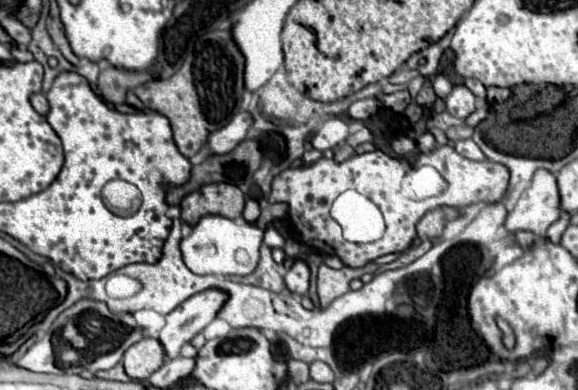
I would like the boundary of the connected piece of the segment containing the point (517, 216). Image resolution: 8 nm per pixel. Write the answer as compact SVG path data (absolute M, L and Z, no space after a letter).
M536 170L530 188L526 188L516 202L514 210L506 218L506 228L510 232L528 230L538 236L546 236L550 224L554 224L562 214L560 192L556 176L550 170Z

